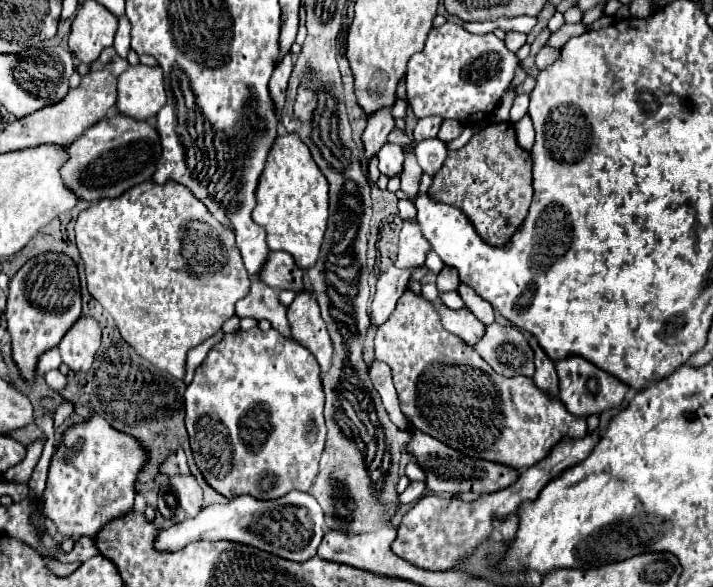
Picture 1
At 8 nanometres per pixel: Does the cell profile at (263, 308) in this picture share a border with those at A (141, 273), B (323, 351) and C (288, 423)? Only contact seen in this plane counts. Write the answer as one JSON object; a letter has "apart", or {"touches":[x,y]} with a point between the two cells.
{"A":{"touches":[243,297]},"B":{"touches":[288,323]},"C":{"touches":[279,333]}}

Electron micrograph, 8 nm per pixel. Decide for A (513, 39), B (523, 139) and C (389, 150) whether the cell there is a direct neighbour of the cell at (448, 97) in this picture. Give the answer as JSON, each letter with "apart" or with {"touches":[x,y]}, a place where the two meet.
{"A":{"touches":[508,48]},"B":"apart","C":"apart"}

